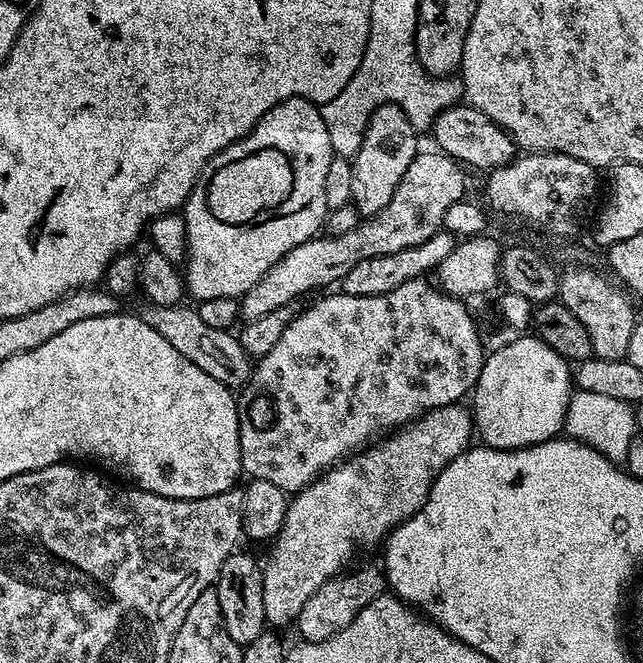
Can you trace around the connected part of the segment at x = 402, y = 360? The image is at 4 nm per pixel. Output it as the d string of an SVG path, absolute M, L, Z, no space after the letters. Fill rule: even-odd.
M431 279L407 280L402 286L394 286L386 294L373 296L324 296L316 300L308 309L297 311L296 317L282 330L282 338L270 350L270 354L259 357L255 361L252 375L247 384L239 389L236 409L238 410L238 426L240 427L240 466L245 477L271 482L282 491L295 494L312 483L321 472L329 469L341 460L361 451L365 446L373 443L374 438L389 430L395 430L403 425L411 424L432 408L441 408L447 404L454 404L471 393L478 382L478 374L484 365L486 347L480 341L480 332L468 313L463 299L458 296L448 296L441 292Z

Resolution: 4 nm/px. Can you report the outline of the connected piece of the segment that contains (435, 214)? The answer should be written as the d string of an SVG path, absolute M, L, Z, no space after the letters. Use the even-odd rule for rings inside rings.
M439 150L431 151L417 151L414 162L406 166L406 174L402 174L402 182L398 182L394 190L394 198L382 210L378 210L378 214L361 219L360 225L346 234L320 234L302 242L302 246L294 246L290 254L282 254L282 258L278 258L278 262L274 262L274 266L262 274L258 283L239 297L240 316L249 321L262 318L262 314L270 314L270 310L278 310L278 306L296 304L299 296L315 288L335 285L348 273L350 266L358 266L358 262L366 258L396 254L398 250L418 246L441 231L446 210L465 199L465 169L454 157Z

